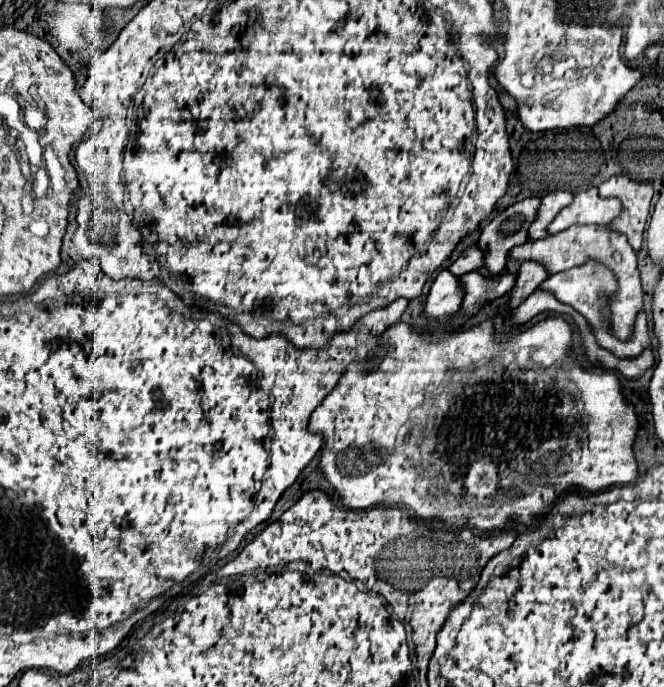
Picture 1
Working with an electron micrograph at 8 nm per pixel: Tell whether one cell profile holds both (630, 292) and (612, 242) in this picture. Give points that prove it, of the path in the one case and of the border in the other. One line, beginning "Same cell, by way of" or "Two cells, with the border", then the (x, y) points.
Same cell, by way of (628, 286), (628, 259)

